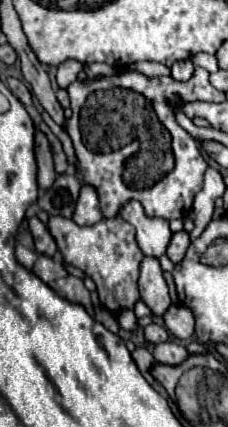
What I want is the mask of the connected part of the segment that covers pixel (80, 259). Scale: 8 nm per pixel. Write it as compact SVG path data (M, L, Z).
M117 215L111 219L105 217L99 223L89 225L89 227L79 227L73 219L51 217L47 227L49 227L53 239L57 241L57 247L61 251L63 259L69 265L81 269L85 275L89 275L95 281L99 301L111 313L119 313L119 311L135 307L135 303L139 301L137 267L139 267L143 253L137 247L131 223L127 223L125 219L121 219Z

